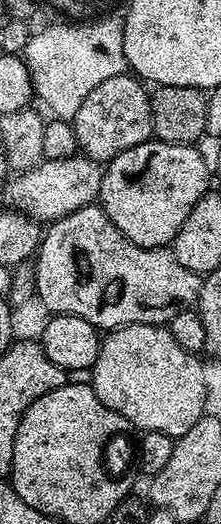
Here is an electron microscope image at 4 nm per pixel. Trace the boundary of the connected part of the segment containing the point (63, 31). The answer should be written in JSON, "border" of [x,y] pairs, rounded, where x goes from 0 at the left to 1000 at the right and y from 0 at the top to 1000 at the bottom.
{"border":[[[475,32],[448,50],[421,52],[407,42],[271,40],[240,52],[199,52],[181,61],[149,65],[109,88],[100,111],[145,149],[145,172],[167,191],[186,189],[235,210],[231,218],[262,227],[321,231],[353,216],[353,200],[389,193],[389,185],[462,155],[498,155],[498,147],[534,147],[584,134],[561,107],[561,53],[538,34]]]}

